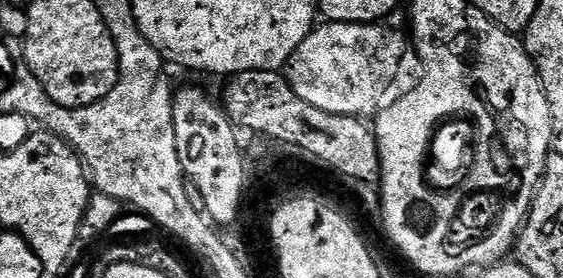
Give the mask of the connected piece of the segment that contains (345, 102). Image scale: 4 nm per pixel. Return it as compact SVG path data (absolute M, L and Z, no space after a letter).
M327 21L312 29L287 60L286 79L305 103L313 103L313 107L321 107L321 111L360 119L374 118L386 101L399 100L398 81L418 82L423 72L414 44L408 34L403 33L390 29L387 23Z

